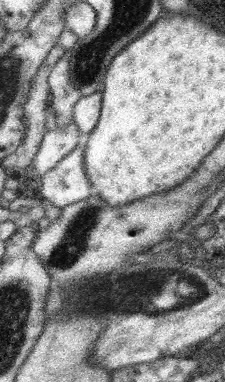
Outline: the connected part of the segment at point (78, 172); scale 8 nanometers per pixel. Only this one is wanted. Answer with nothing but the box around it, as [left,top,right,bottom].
[34,143,93,209]

